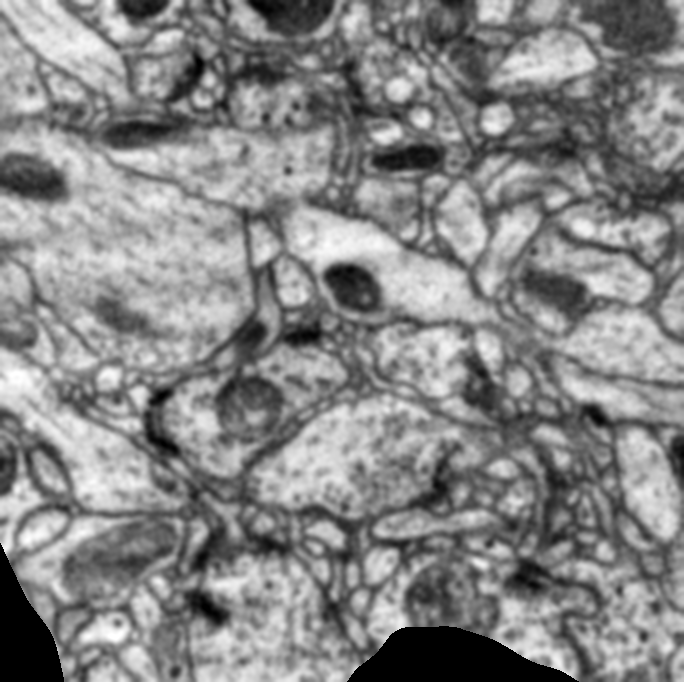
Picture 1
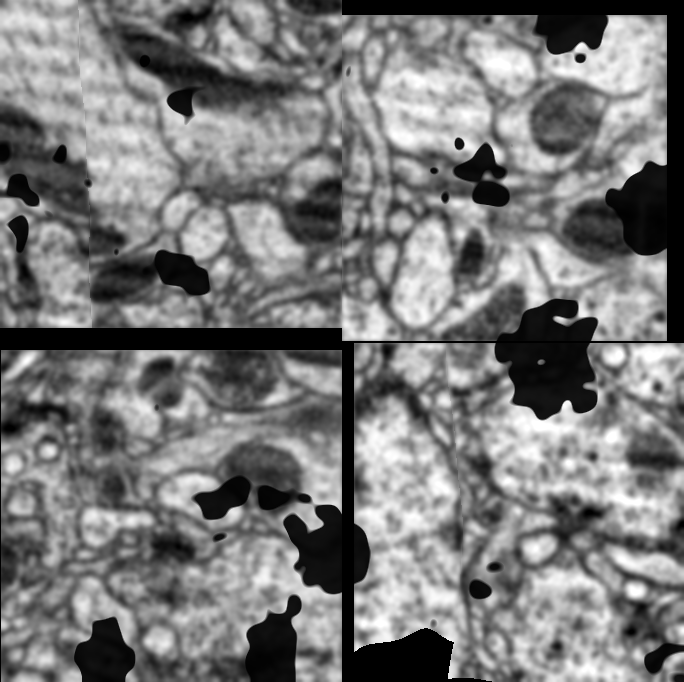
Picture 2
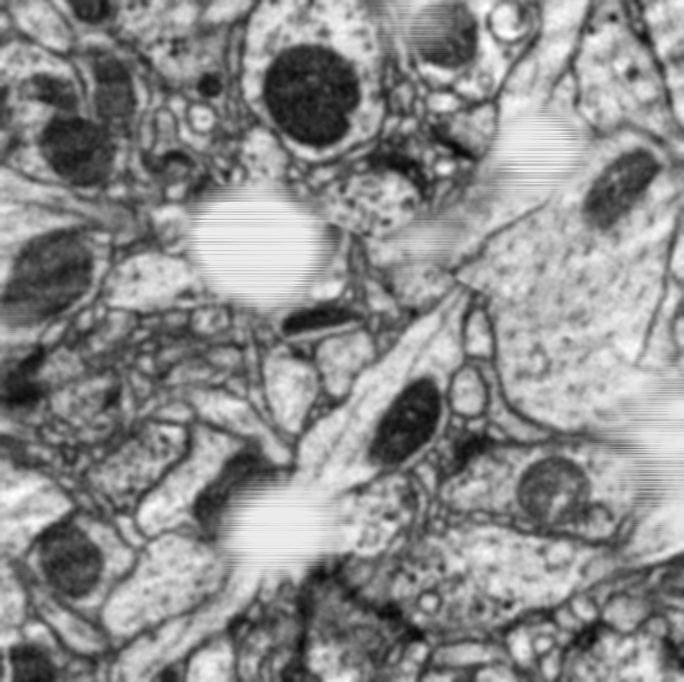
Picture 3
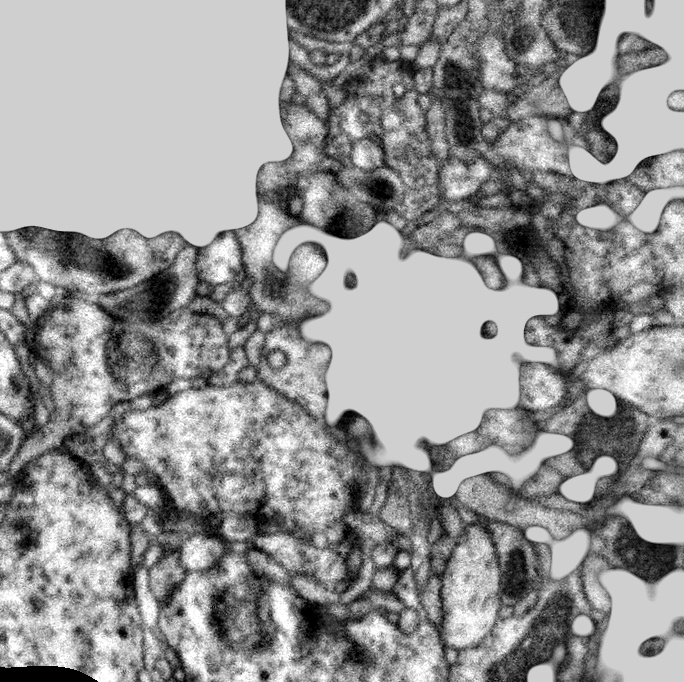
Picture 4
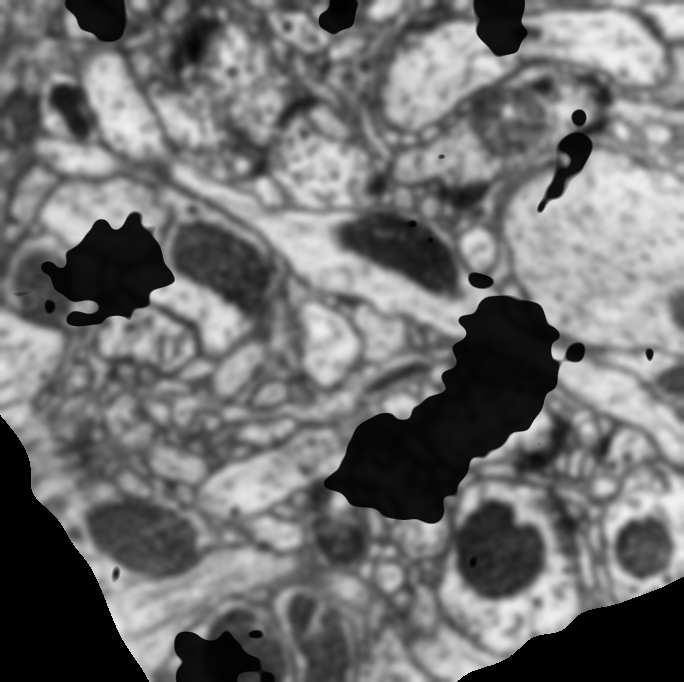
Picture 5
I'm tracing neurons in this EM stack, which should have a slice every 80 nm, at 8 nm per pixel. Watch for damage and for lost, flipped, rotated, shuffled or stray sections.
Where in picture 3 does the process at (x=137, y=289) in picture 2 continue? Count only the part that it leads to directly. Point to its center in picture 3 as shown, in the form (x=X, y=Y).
(x=500, y=413)

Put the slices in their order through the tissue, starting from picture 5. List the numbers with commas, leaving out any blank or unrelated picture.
5, 3, 1, 4, 2

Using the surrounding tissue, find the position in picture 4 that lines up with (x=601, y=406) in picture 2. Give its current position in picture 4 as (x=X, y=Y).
(x=266, y=410)

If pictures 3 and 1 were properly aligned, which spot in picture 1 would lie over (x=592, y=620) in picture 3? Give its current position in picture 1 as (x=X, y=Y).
(x=264, y=542)

